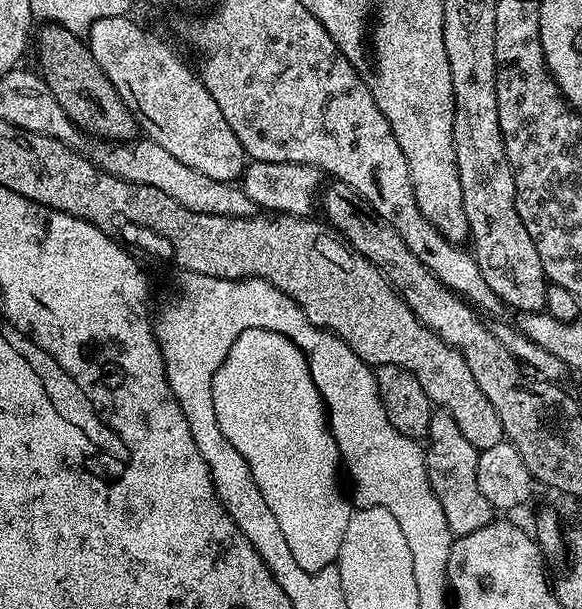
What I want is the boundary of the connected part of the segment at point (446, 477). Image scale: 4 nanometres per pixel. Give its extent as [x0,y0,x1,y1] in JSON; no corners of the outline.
[424,409,496,536]

